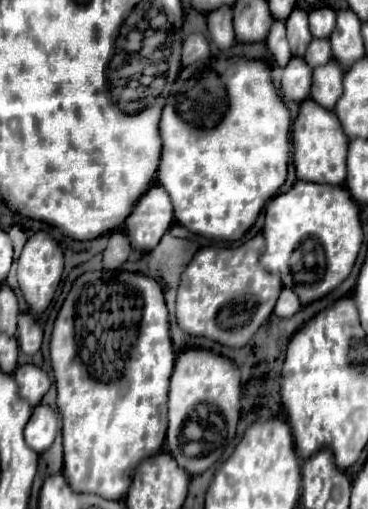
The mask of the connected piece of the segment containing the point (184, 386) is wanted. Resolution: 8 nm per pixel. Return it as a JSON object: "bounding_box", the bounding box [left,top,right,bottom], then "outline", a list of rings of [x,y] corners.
{"bounding_box":[166,350,240,476],"outline":[[[184,350],[176,358],[174,376],[170,380],[166,450],[174,456],[178,466],[184,468],[190,476],[206,472],[220,458],[220,452],[212,452],[210,456],[202,456],[202,458],[188,458],[188,456],[184,456],[184,452],[180,448],[182,424],[184,424],[186,416],[190,414],[190,410],[194,406],[198,406],[198,404],[212,404],[212,406],[216,406],[222,416],[228,416],[228,424],[226,426],[236,426],[238,420],[240,420],[240,370],[238,370],[238,366],[232,360],[228,360],[224,356],[218,356],[218,354],[210,352],[210,350]]]}

